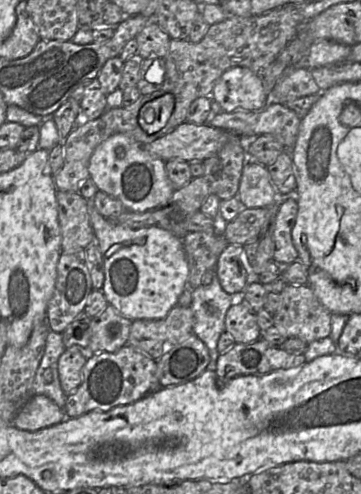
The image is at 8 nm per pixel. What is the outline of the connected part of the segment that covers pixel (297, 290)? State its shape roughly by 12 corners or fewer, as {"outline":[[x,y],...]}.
{"outline":[[287,285],[274,326],[308,343],[330,336],[332,313],[307,285]]}

